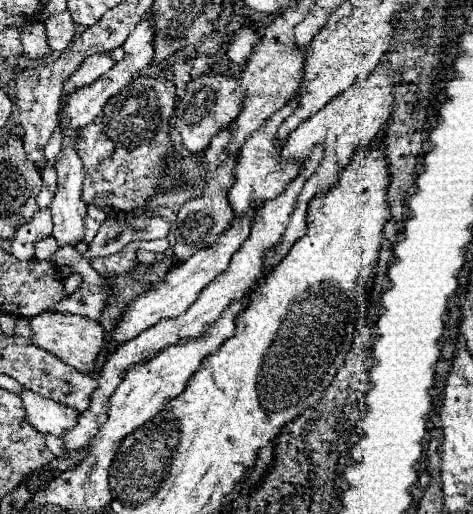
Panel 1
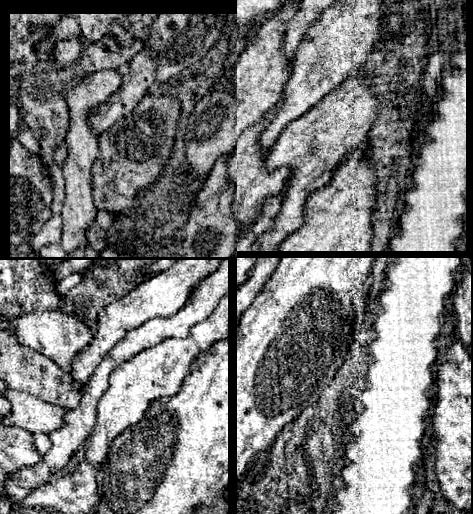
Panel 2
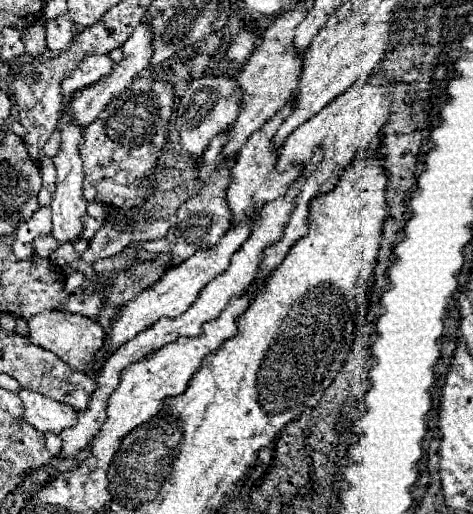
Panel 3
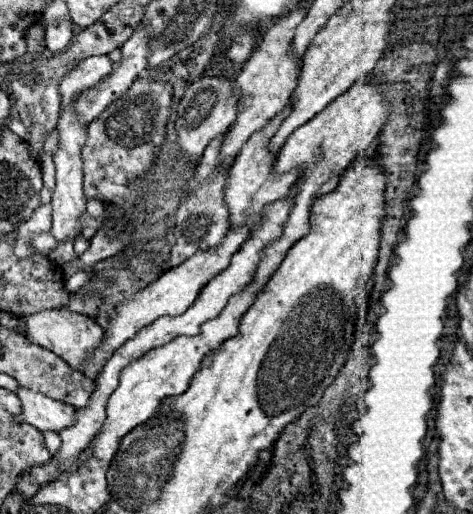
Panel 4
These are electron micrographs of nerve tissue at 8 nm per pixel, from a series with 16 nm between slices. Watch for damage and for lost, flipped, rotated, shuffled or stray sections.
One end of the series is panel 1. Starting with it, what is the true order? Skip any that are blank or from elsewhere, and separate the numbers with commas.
1, 3, 4, 2

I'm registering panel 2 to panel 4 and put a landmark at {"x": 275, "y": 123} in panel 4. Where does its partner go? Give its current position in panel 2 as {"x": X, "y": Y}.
{"x": 268, "y": 117}

